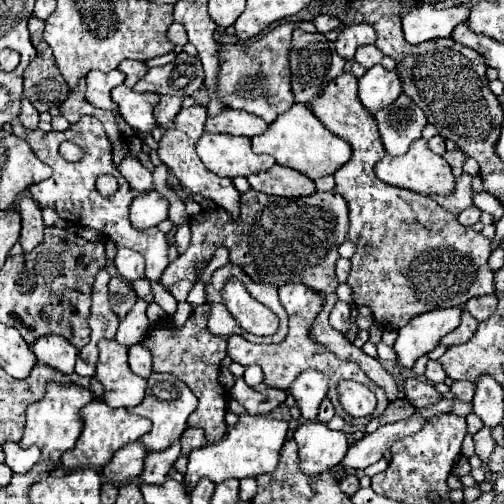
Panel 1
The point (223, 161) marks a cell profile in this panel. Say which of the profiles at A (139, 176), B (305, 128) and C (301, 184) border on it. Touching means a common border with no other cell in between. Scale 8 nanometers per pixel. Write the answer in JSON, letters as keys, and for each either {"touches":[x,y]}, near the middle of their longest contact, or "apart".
{"A":"apart","B":{"touches":[261,153]},"C":{"touches":[261,171]}}

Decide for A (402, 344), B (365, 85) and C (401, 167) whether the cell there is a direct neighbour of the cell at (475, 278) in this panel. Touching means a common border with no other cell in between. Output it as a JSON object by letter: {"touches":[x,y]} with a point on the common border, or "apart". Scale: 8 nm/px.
{"A":{"touches":[429,311]},"B":{"touches":[360,101]},"C":{"touches":[395,185]}}

